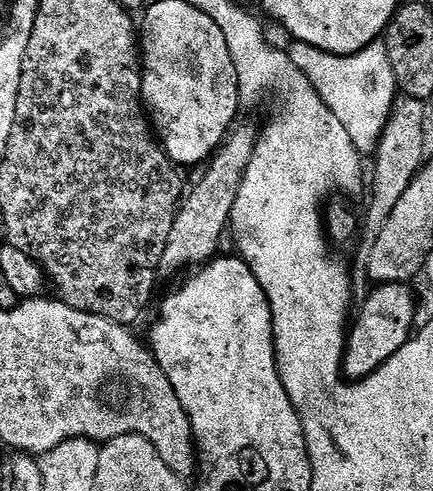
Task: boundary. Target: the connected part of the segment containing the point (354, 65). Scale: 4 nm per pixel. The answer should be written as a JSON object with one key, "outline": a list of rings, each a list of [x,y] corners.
{"outline":[[[292,40],[290,44],[286,50],[290,62],[309,79],[322,101],[340,120],[359,153],[365,157],[372,156],[399,97],[396,75],[386,46],[378,41],[351,56],[337,56],[303,41]]]}

